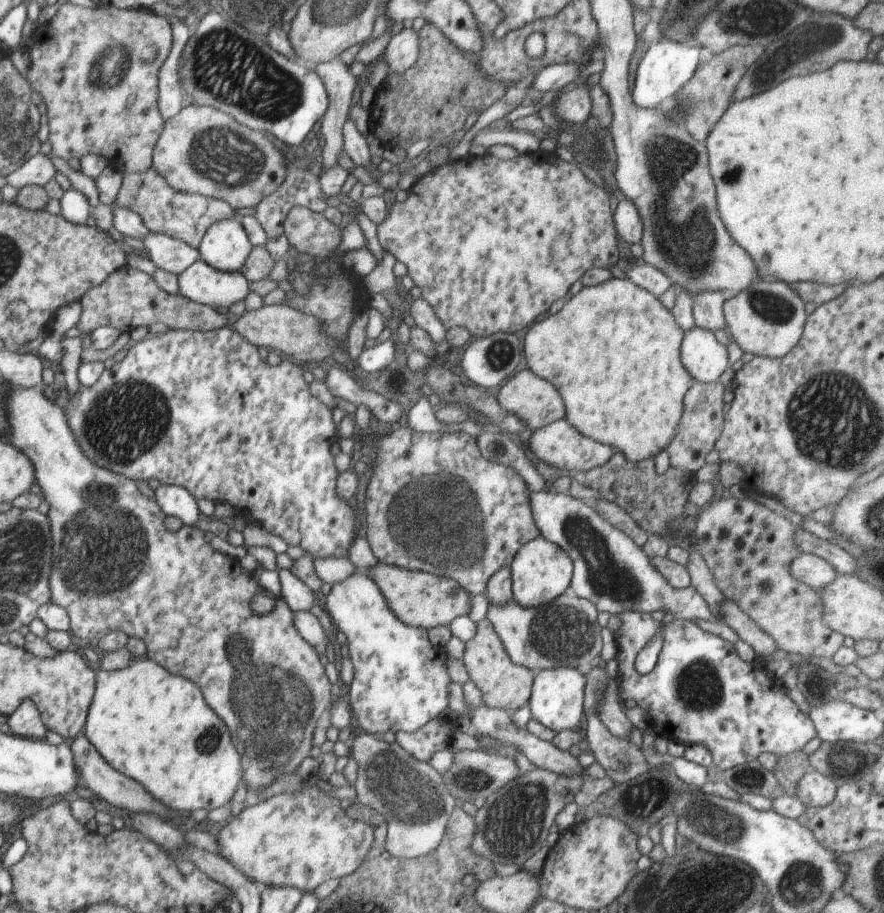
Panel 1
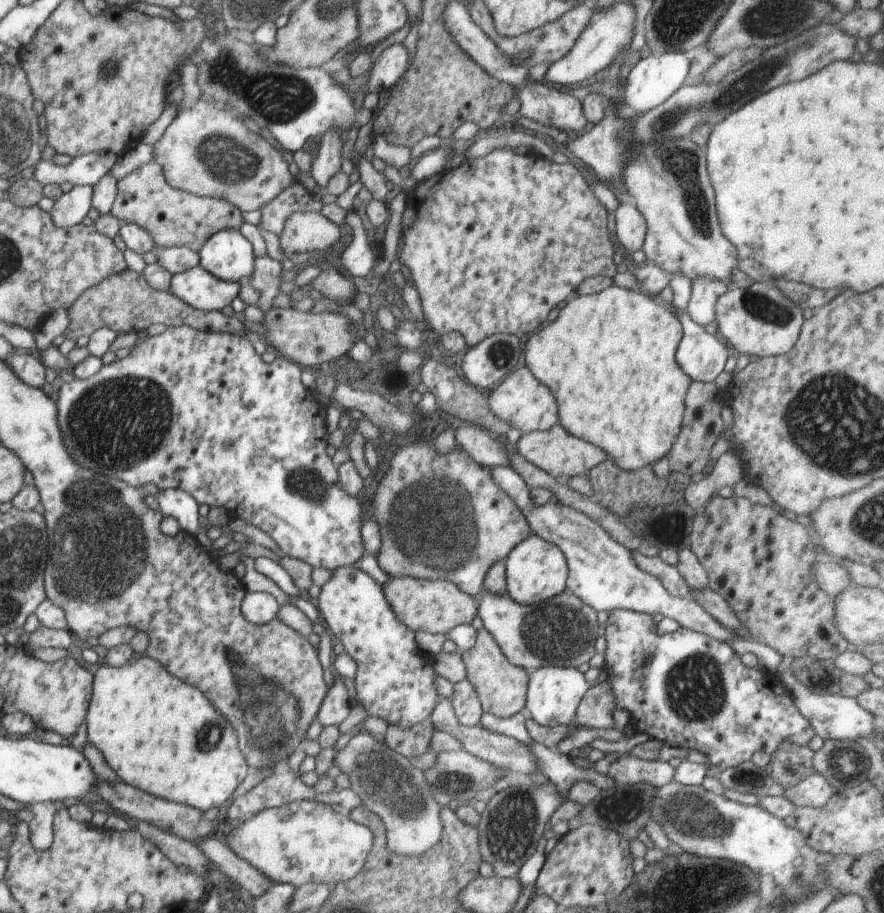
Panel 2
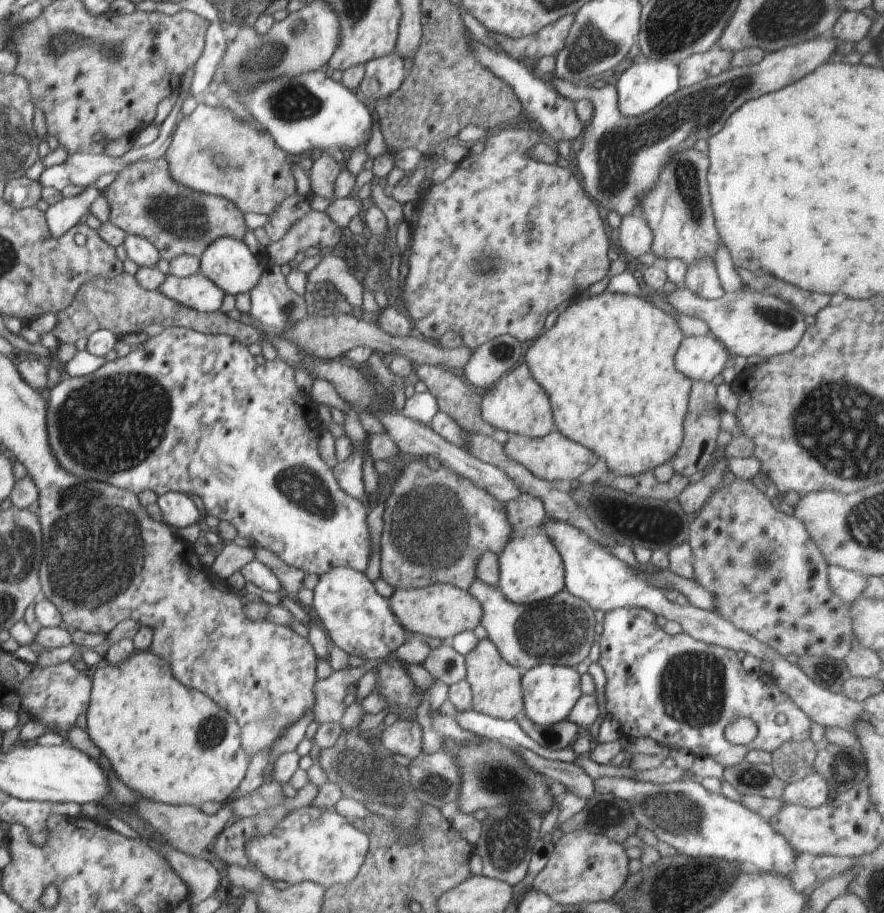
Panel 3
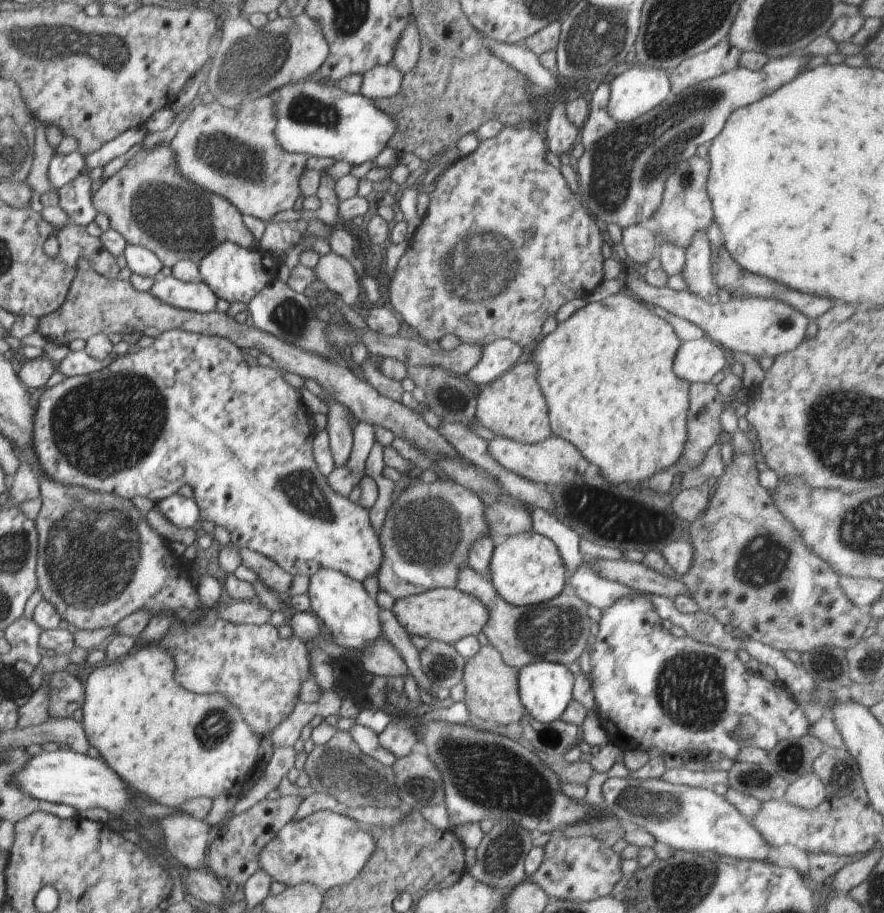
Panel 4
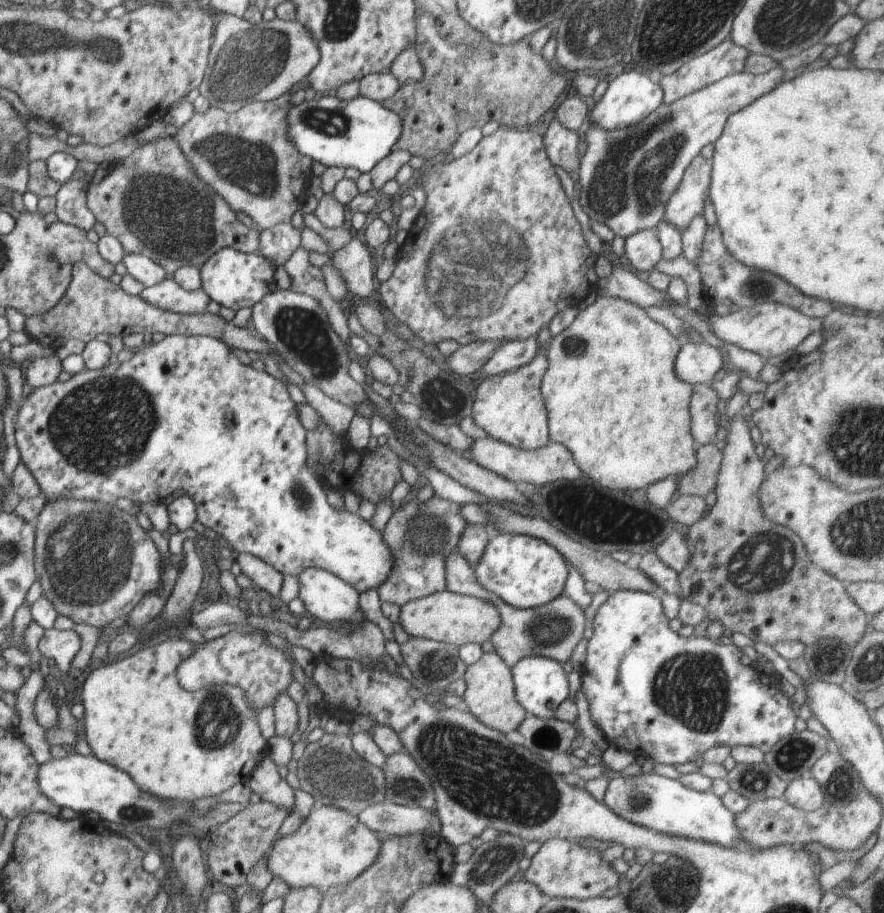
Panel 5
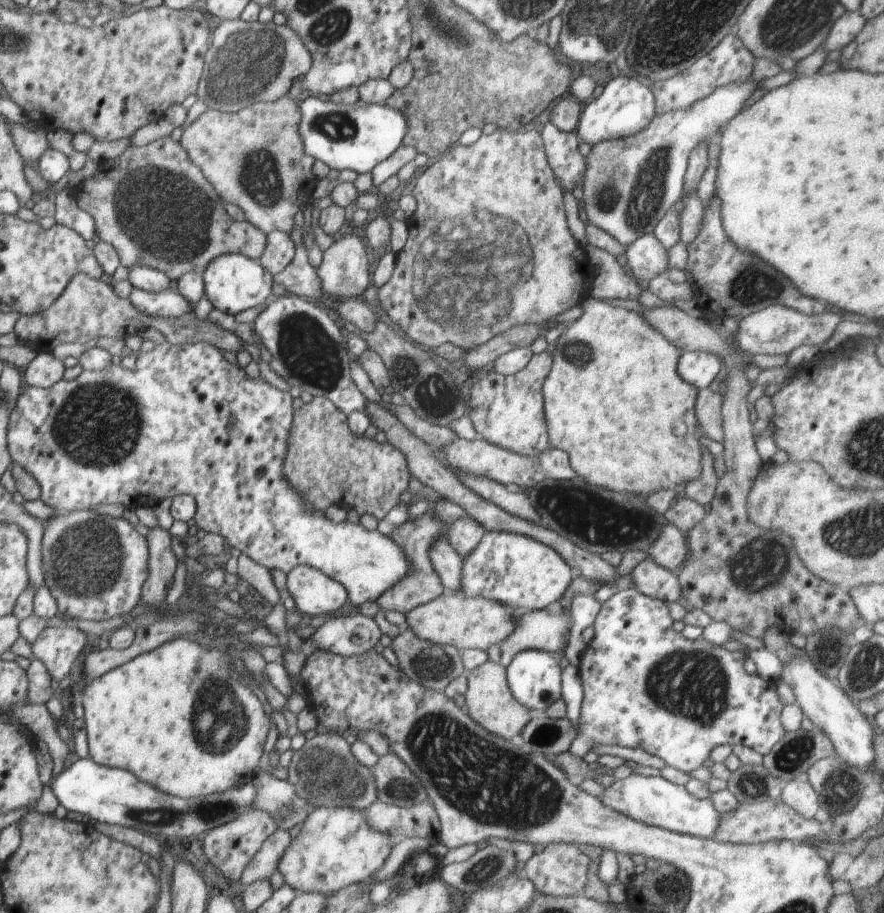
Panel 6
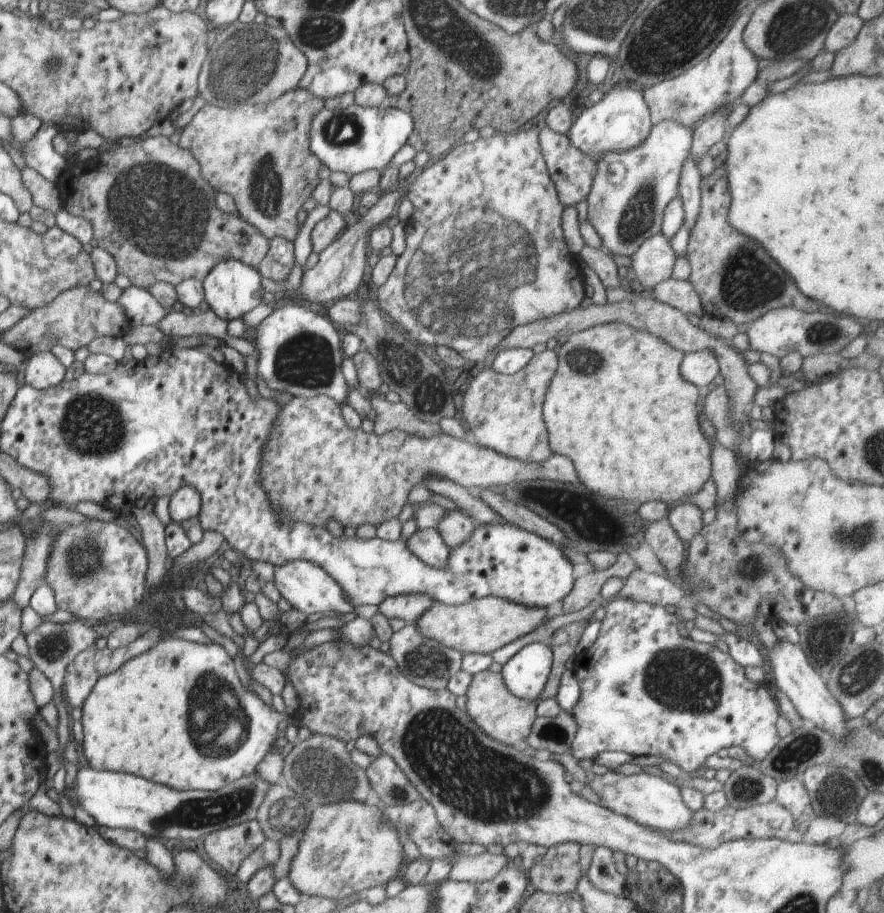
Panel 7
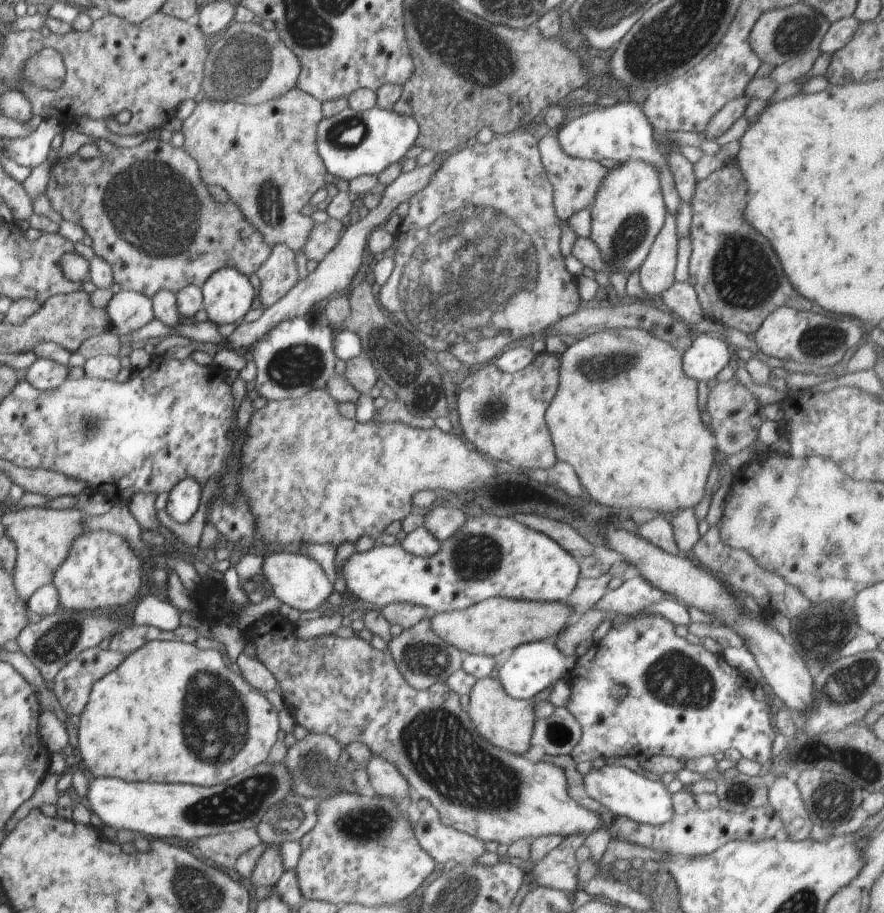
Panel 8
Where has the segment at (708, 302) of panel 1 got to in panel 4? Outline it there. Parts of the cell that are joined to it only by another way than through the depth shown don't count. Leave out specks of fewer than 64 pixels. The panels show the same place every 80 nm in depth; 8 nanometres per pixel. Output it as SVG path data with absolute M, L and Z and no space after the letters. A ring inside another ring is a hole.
M706 231L694 233L690 244L685 248L685 265L681 275L687 282L688 290L706 299L715 299L718 288L708 274L711 270L710 241Z

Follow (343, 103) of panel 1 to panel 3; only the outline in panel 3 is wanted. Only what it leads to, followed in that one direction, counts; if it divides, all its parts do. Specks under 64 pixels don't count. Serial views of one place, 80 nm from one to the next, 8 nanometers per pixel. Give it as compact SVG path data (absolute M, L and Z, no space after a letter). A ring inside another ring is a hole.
M323 151L322 157L315 160L312 168L309 170L311 194L318 194L322 198L328 198L331 203L336 200L335 180L341 171L339 162L331 158L330 155L332 153L330 151Z

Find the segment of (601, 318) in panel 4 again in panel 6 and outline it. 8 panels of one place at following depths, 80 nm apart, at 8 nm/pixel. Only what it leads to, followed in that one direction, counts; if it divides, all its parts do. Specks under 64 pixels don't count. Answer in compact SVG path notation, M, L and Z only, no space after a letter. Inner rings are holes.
M592 296L584 298L581 304L583 306L582 316L572 326L567 327L564 334L556 340L551 348L553 365L543 384L543 403L550 449L566 451L577 476L592 486L602 486L602 488L608 488L614 492L634 494L634 496L642 498L648 498L651 494L666 489L674 489L677 495L681 494L681 491L687 488L690 481L696 481L700 478L704 452L698 437L698 422L695 411L698 388L680 378L677 371L679 358L683 352L676 348L663 334L652 328L636 311L610 306L610 304Z

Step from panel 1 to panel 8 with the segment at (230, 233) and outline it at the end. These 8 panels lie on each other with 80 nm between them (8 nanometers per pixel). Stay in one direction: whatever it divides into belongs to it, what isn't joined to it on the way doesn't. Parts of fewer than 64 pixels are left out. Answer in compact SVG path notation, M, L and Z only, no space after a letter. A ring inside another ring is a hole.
M228 266L212 273L200 287L207 318L217 325L244 318L257 297L249 277Z

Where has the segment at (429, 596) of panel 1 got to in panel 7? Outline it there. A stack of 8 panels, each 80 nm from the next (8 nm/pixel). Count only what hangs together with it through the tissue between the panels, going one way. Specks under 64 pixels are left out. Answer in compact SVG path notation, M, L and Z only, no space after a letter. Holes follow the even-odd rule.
M484 597L461 605L434 603L419 619L417 627L428 637L466 653L491 655L520 636L534 632L548 616L546 607L529 607L498 597Z

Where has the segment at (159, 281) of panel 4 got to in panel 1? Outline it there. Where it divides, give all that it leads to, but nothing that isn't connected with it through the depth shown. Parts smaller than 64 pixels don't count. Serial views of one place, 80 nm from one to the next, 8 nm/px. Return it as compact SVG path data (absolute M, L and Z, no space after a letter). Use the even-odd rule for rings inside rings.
M201 258L177 277L180 295L213 309L229 308L249 293L250 283L241 272L216 270Z

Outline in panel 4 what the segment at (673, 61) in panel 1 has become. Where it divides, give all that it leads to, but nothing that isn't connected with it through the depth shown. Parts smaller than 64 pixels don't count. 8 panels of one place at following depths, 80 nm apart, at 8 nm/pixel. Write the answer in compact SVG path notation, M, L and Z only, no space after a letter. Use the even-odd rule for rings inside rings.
M634 64L632 68L622 72L609 82L610 96L607 106L610 118L619 123L629 123L649 110L656 108L671 94L670 72L649 67L647 64Z

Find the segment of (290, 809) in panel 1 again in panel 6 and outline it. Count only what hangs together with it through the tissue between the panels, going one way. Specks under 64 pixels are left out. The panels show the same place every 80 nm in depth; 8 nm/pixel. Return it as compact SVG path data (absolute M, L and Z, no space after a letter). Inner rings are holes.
M314 807L303 822L299 835L291 840L284 851L277 870L284 876L284 882L296 892L322 893L331 895L350 885L366 882L378 872L390 854L391 834L376 830L369 823L366 809L357 807Z

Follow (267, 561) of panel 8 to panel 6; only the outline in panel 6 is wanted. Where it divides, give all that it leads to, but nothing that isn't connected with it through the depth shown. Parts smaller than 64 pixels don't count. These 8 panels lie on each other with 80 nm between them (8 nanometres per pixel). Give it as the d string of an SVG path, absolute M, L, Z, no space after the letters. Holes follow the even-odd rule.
M298 565L285 576L285 588L301 613L318 616L345 610L349 605L344 586L316 567Z

